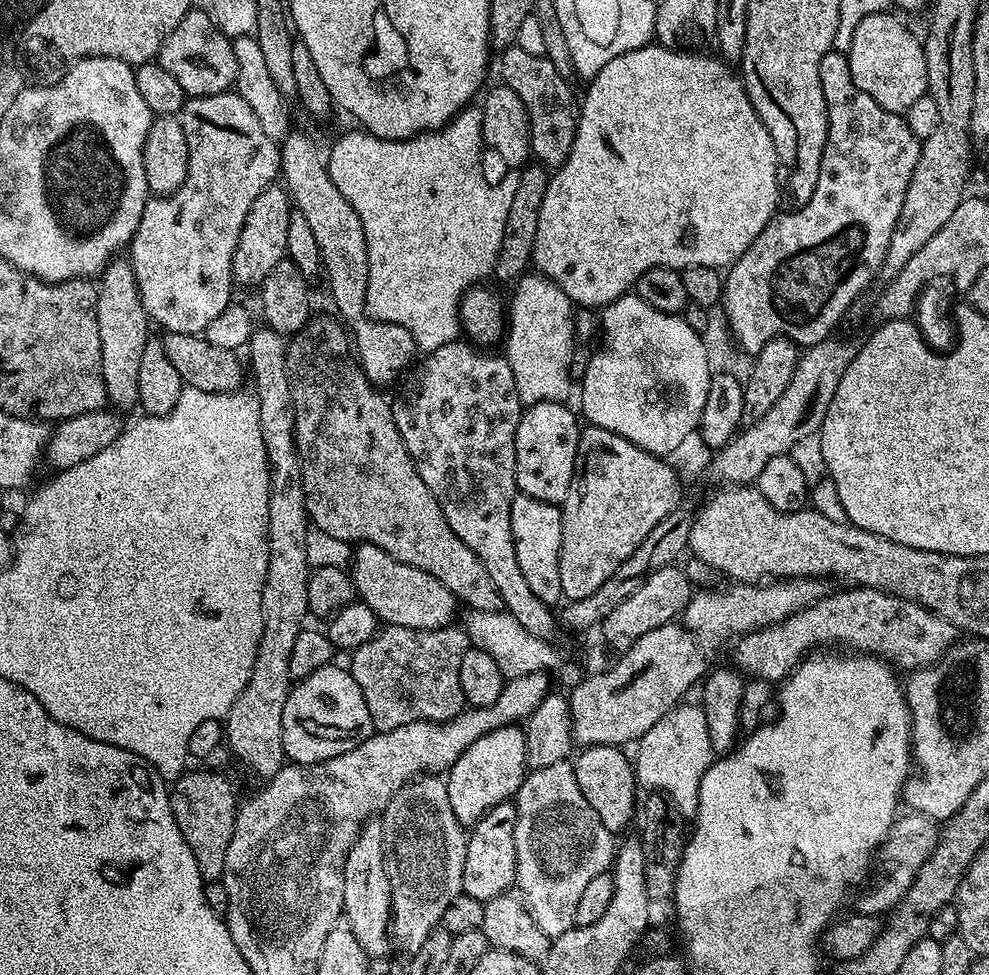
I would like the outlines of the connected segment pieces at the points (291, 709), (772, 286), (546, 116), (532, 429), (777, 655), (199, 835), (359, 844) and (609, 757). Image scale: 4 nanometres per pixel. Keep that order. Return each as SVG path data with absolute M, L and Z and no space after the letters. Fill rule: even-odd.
M333 662L322 670L314 670L305 680L293 683L286 706L282 710L282 746L285 757L293 764L316 764L320 760L329 760L374 735L370 712L366 710L366 700L362 698L362 690L358 690L358 682L354 682L351 671L347 667L339 668Z
M833 50L825 54L820 63L820 81L822 82L822 94L826 98L826 106L828 107L828 141L824 147L822 166L820 167L824 200L814 198L804 208L784 210L773 216L770 223L762 230L762 234L758 234L758 238L754 238L751 246L744 251L742 258L738 258L735 264L731 265L732 277L727 277L724 285L723 307L732 308L734 315L744 319L736 320L730 324L731 339L735 341L738 348L738 343L740 343L741 350L749 352L749 354L760 352L766 342L770 342L779 336L785 336L786 339L795 342L797 346L811 346L822 343L835 333L832 331L835 330L839 320L843 321L847 317L848 307L861 299L860 295L867 290L868 283L872 279L874 281L877 279L886 254L886 246L890 246L890 234L894 234L894 226L898 222L898 214L902 210L902 202L906 198L906 186L910 182L910 174L920 157L922 142L910 130L907 119L899 112L891 112L882 106L878 106L878 102L874 102L874 98L870 98L870 94L858 90L858 86L853 82L848 69L848 57L845 53Z
M515 46L503 49L499 56L500 76L504 79L501 81L514 90L514 94L522 98L522 106L526 106L531 155L549 170L560 168L566 162L576 137L578 96L572 93L566 76L554 68L547 56L526 54L526 50Z
M543 400L529 404L516 431L516 487L532 499L549 506L563 505L567 492L574 483L572 471L578 468L577 448L582 431L577 413L559 400ZM576 416L577 420L576 421Z
M848 586L840 591L844 592L825 594L817 604L787 616L782 622L741 636L734 644L735 667L745 677L780 682L791 676L813 650L832 650L835 644L841 644L841 649L879 656L897 669L915 670L943 660L958 639L958 629L946 618L913 600L877 588Z
M200 768L197 772L188 770L171 785L170 796L172 812L176 815L176 821L178 822L178 830L182 834L182 838L186 838L186 846L190 846L190 850L196 856L196 861L200 867L200 875L205 878L211 877L213 875L211 872L215 868L217 871L222 857L230 846L230 838L234 834L234 826L236 825L238 799L236 800L236 792L232 789L231 782L222 773L211 772L208 768Z
M368 822L361 827L360 835L350 846L350 854L344 863L344 910L343 919L354 930L354 938L368 953L376 958L390 948L390 921L392 918L392 895L390 882L386 878L384 865L384 843L380 840L380 829Z
M610 744L584 746L579 751L574 759L578 786L588 805L596 811L598 818L602 818L602 826L614 834L620 834L631 820L633 823L638 812L638 785L633 761L629 757L627 760L619 747Z

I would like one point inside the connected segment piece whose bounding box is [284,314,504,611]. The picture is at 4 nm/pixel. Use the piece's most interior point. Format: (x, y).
(359, 482)

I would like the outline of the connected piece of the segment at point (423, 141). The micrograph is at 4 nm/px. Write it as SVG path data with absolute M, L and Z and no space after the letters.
M469 106L467 108L463 108L461 112L455 116L449 124L444 125L444 127L437 128L434 132L419 132L417 136L412 136L409 138L409 140L383 140L377 136L371 136L367 130L356 131L360 132L348 132L344 137L341 138L341 140L334 141L332 144L332 149L327 149L326 159L330 178L333 179L334 185L337 186L339 193L342 194L342 197L346 198L347 202L350 202L350 206L352 206L355 213L358 214L358 218L360 218L362 222L362 230L365 232L366 254L368 255L369 264L369 278L366 282L365 310L367 315L373 320L381 320L387 324L397 324L398 326L402 326L414 338L417 349L419 349L421 353L427 354L434 350L438 350L439 347L445 346L446 343L455 341L457 337L461 335L462 325L460 323L460 297L465 296L470 289L477 287L477 285L479 285L481 282L487 281L484 280L487 278L487 276L491 277L493 275L496 266L496 259L498 258L498 250L502 246L502 230L506 227L506 214L510 211L510 201L514 198L514 190L518 190L518 175L515 171L508 170L505 171L505 176L502 177L497 184L487 184L487 182L484 181L484 176L482 173L480 173L480 151L483 153L486 145L484 139L482 138L482 110L479 106Z

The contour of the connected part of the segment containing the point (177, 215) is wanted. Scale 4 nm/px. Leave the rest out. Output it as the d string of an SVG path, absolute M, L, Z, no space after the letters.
M232 90L222 94L214 94L213 96L194 96L185 99L184 105L180 107L178 119L183 132L186 133L186 146L188 147L186 182L182 182L182 186L178 190L174 190L174 194L149 199L147 206L142 210L142 218L138 222L138 230L132 235L130 263L138 282L142 306L146 310L149 321L153 325L161 324L165 333L177 332L178 334L194 336L203 334L206 326L210 326L210 322L214 322L214 318L218 318L218 314L222 314L222 310L226 310L226 306L233 303L232 259L234 258L234 250L238 246L238 238L240 237L242 226L246 222L246 214L250 210L250 206L254 206L254 198L258 198L258 194L262 194L262 190L266 190L269 184L273 183L281 175L280 149L277 141L270 139L266 134L266 130L262 130L262 125L258 123L258 118L254 118L254 110L250 110L250 106L246 106L246 102L242 102L242 98Z

